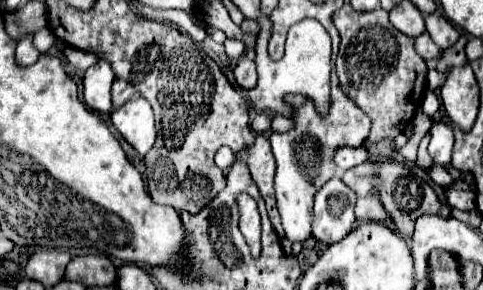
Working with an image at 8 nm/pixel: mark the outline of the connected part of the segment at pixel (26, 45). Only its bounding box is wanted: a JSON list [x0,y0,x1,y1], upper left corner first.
[16,36,40,66]

